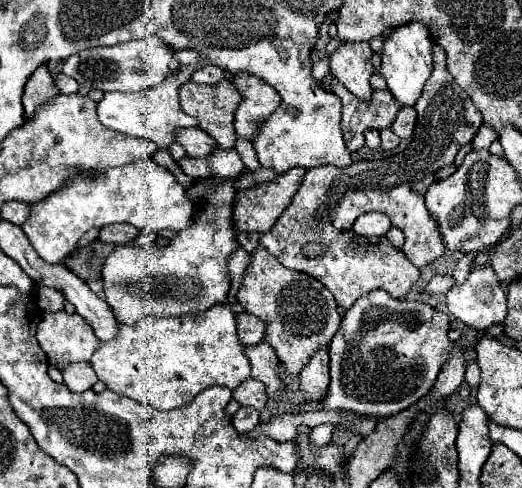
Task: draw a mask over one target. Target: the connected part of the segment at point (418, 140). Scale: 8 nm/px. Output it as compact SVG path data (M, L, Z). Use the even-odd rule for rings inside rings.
M440 45L432 47L432 59L432 75L428 77L422 95L414 105L418 111L418 123L408 147L398 155L382 160L356 161L344 169L332 165L308 169L304 183L300 185L300 191L296 191L290 207L286 207L274 227L260 237L260 245L264 245L268 253L272 253L284 267L304 271L322 281L332 291L336 303L344 309L352 307L360 295L372 289L384 289L392 297L402 299L418 281L418 267L432 263L446 251L444 237L440 235L436 219L426 209L424 195L412 187L436 171L440 171L436 173L440 179L452 175L456 171L456 153L464 145L472 143L476 129L482 125L482 117L470 97L460 89L460 85L456 85L456 81L452 81L452 75L446 69L446 53ZM369 212L388 215L392 225L404 231L406 243L402 251L406 255L396 249L386 236L370 237L368 241L366 237L354 233L354 221ZM310 241L322 243L326 247L324 255L312 261L302 253L302 247Z

